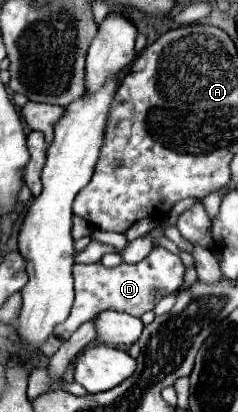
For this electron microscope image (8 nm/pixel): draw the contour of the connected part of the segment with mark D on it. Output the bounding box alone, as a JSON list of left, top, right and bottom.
[42,247,184,355]

